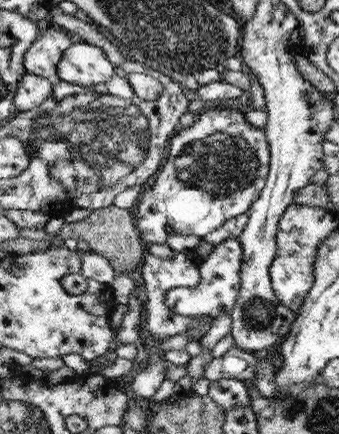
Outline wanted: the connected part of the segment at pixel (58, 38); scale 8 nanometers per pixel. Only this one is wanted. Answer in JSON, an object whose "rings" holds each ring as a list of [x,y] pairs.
{"rings":[[[56,26],[44,31],[36,40],[32,49],[28,50],[26,67],[32,75],[40,75],[50,79],[55,85],[62,79],[59,77],[60,62],[68,48],[74,45],[70,33]]]}

